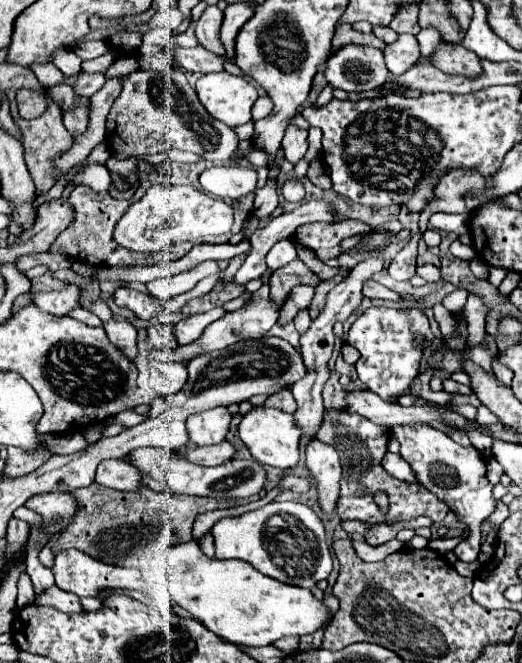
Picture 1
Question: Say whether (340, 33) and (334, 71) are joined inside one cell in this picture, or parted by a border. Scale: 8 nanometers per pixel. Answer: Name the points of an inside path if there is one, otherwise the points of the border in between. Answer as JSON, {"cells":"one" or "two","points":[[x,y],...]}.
{"cells":"two","points":[[332,53],[335,53],[338,49],[344,48],[348,45],[370,46],[373,48],[378,48],[379,50],[383,51]]}

